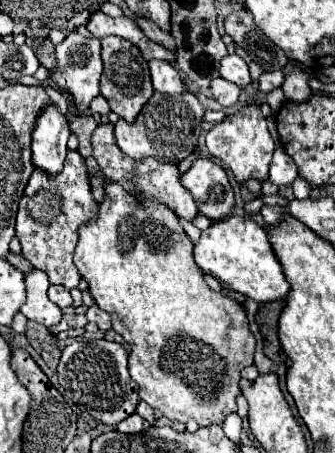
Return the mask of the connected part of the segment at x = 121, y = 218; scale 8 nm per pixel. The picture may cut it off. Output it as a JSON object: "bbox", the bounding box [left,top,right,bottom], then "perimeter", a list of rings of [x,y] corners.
{"bbox":[75,179,255,427],"perimeter":[[[105,179],[103,181],[103,189],[105,189],[105,199],[99,203],[99,213],[97,217],[93,217],[89,223],[79,227],[79,243],[75,249],[75,265],[79,269],[79,275],[89,283],[89,291],[95,299],[95,303],[99,305],[99,309],[107,311],[111,315],[113,321],[113,331],[119,333],[129,345],[131,345],[131,355],[129,355],[129,371],[131,377],[135,379],[135,383],[139,385],[139,397],[151,405],[155,411],[163,413],[169,419],[177,419],[181,423],[187,423],[189,419],[195,419],[201,427],[207,425],[221,425],[225,415],[235,413],[237,405],[235,405],[235,397],[239,393],[239,379],[241,379],[241,369],[247,365],[253,365],[253,351],[255,351],[255,337],[249,331],[249,321],[245,315],[245,309],[231,297],[225,297],[221,293],[215,293],[209,289],[209,285],[205,283],[205,275],[203,271],[195,265],[193,261],[193,243],[189,241],[189,237],[185,235],[183,227],[177,221],[177,215],[167,209],[167,205],[159,203],[155,197],[147,197],[147,195],[133,195],[129,191],[125,191],[119,183]]]}

